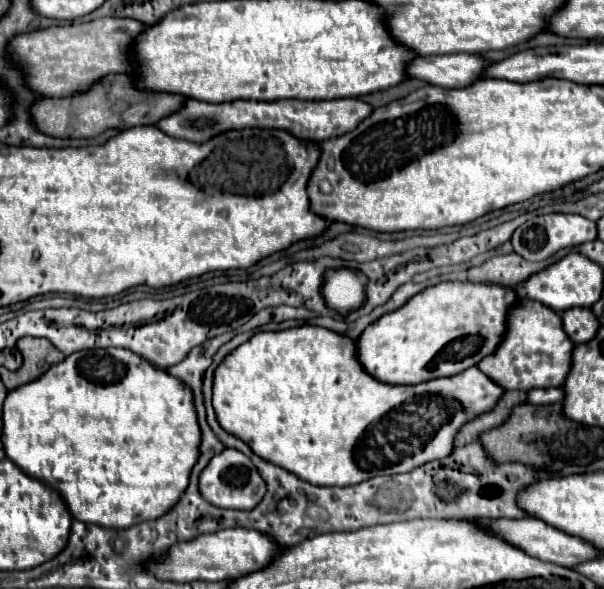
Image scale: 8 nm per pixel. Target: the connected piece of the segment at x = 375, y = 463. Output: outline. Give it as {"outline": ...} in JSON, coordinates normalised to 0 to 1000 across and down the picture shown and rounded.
{"outline":[[[498,552],[488,559],[472,559],[472,562],[452,562],[452,565],[422,565],[412,579],[406,579],[402,586],[396,586],[392,593],[386,593],[369,616],[356,626],[353,637],[353,694],[359,705],[363,722],[402,745],[419,769],[425,769],[432,779],[442,779],[445,786],[455,786],[459,793],[469,793],[475,800],[482,800],[485,806],[495,806],[495,813],[515,820],[515,823],[561,823],[561,827],[575,827],[575,823],[591,823],[604,813],[614,813],[621,806],[651,806],[651,803],[674,803],[687,793],[697,793],[707,783],[717,779],[730,779],[740,776],[750,762],[750,742],[760,732],[760,725],[773,715],[780,715],[783,708],[790,708],[793,701],[810,698],[820,681],[826,677],[826,671],[833,667],[829,657],[823,657],[806,637],[800,637],[790,623],[776,623],[760,637],[750,640],[733,640],[733,643],[717,643],[717,647],[704,647],[694,654],[637,654],[621,647],[614,637],[608,637],[601,630],[601,623],[591,613],[588,603],[588,579],[551,565],[545,559],[535,555],[522,555],[522,552]]]}

